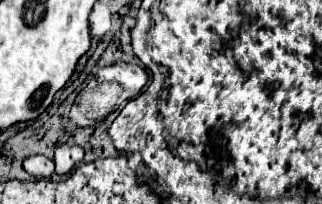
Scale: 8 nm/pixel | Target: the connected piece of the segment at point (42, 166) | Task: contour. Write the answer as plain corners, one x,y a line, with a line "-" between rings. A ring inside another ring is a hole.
29,156
25,162
23,162
23,168
35,176
35,178
51,178
51,174
55,172
55,164
53,160
45,158
45,156

